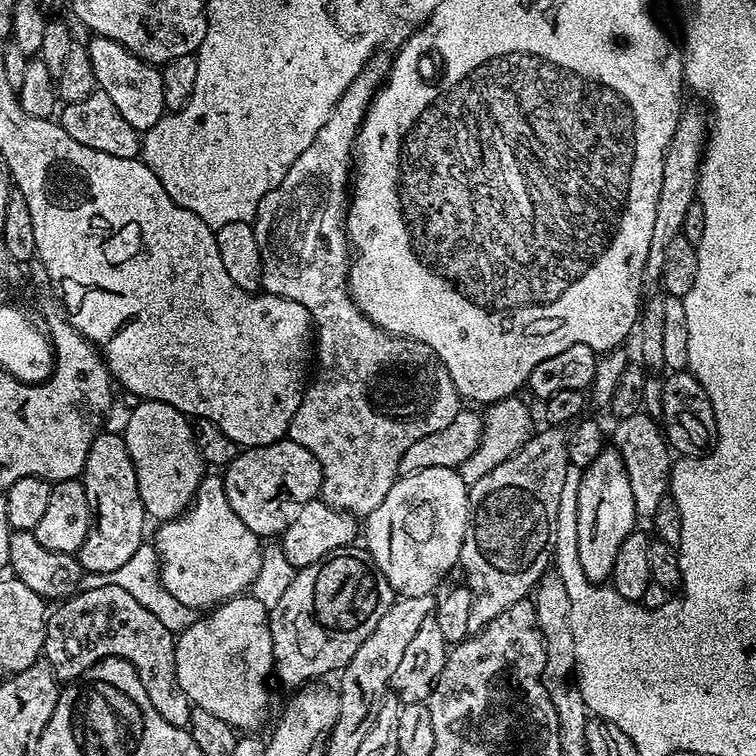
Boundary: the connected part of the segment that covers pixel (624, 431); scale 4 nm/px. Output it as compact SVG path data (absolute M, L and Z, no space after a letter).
M638 411L628 418L615 423L614 441L617 452L623 459L631 490L634 493L636 513L639 517L653 517L658 506L667 497L671 487L672 455L671 445L667 441L659 421L652 419L645 412Z

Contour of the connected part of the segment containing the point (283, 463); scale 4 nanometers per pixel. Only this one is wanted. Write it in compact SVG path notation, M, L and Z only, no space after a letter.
M287 438L237 451L234 462L223 469L222 475L226 498L230 498L230 510L234 510L234 514L238 514L238 518L261 538L276 538L283 534L297 510L319 497L324 481L318 458L314 458L306 446L298 446L298 442Z

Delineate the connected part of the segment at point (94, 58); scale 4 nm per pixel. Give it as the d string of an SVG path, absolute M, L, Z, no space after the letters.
M93 35L86 47L90 54L90 62L94 65L96 87L118 106L118 111L130 126L143 134L149 132L166 114L162 98L162 74L155 64L138 58L126 46L105 36Z

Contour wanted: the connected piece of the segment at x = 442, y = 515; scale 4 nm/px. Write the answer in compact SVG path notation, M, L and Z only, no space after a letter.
M433 466L429 469L420 469L408 475L401 475L390 486L386 498L366 518L362 528L362 536L366 541L369 554L374 558L376 565L382 570L386 582L390 582L392 589L400 588L405 584L405 589L416 594L432 594L435 588L444 580L444 575L460 562L460 551L466 538L468 525L468 489L469 484L460 477L455 468Z

